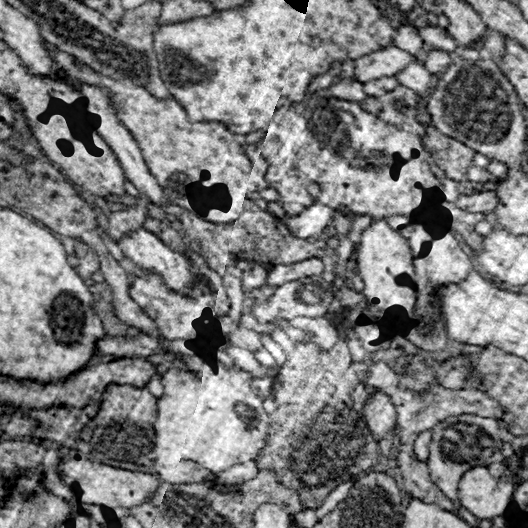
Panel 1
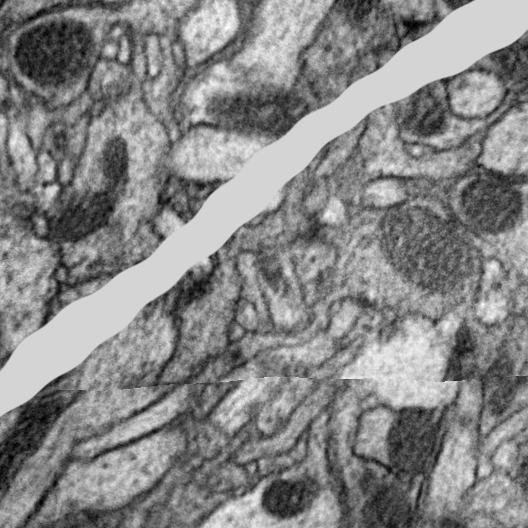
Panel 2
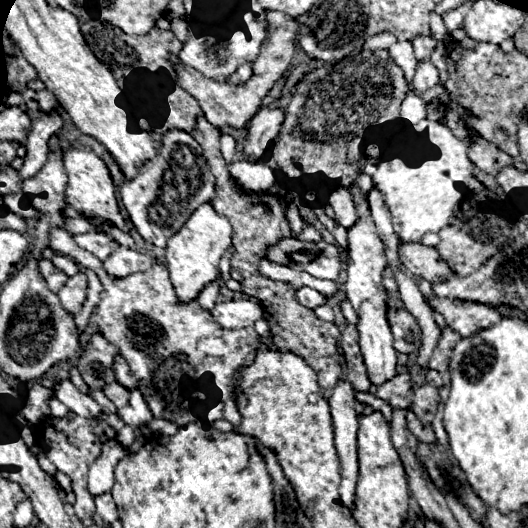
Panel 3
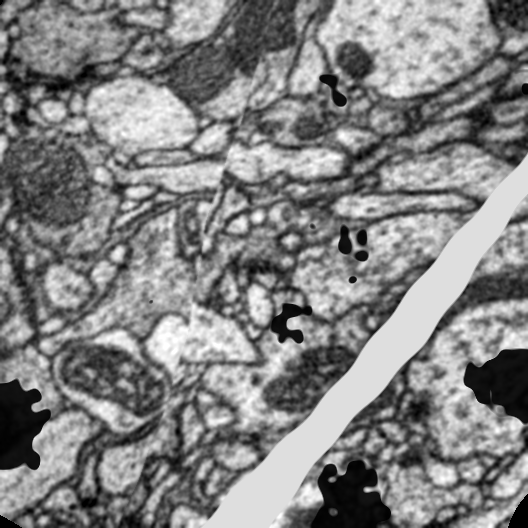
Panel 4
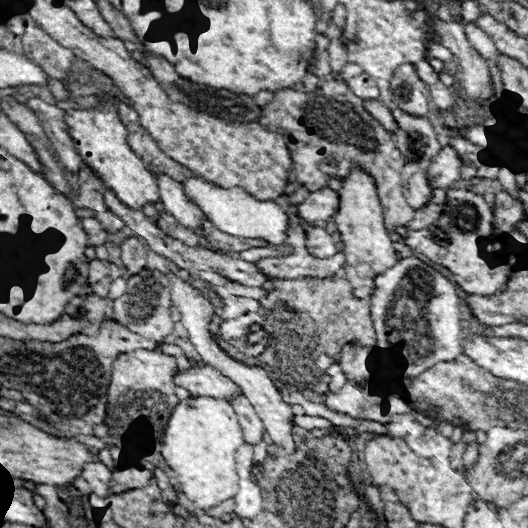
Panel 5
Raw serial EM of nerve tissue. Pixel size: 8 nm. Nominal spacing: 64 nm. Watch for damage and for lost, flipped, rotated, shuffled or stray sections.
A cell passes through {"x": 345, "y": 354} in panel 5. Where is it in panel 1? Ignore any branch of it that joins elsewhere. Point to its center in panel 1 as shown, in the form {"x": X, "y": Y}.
{"x": 380, "y": 413}

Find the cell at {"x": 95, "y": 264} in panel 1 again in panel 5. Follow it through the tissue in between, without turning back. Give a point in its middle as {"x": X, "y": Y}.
{"x": 91, "y": 199}

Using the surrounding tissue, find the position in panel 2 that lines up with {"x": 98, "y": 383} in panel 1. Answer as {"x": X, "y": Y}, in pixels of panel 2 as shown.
{"x": 354, "y": 464}

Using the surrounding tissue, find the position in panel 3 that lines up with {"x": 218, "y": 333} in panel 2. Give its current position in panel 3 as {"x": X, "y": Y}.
{"x": 321, "y": 327}

